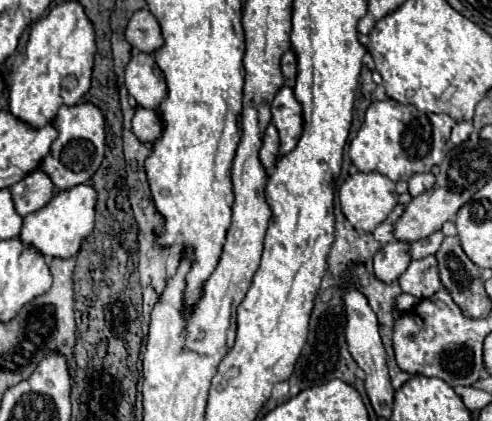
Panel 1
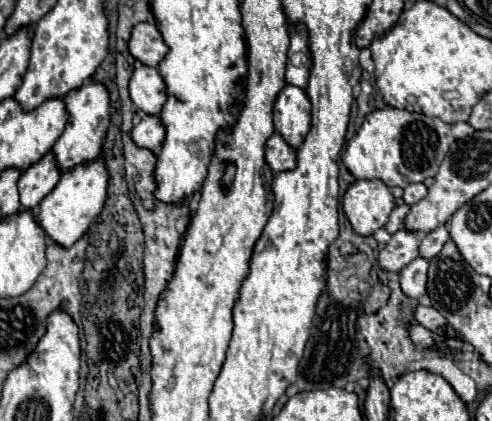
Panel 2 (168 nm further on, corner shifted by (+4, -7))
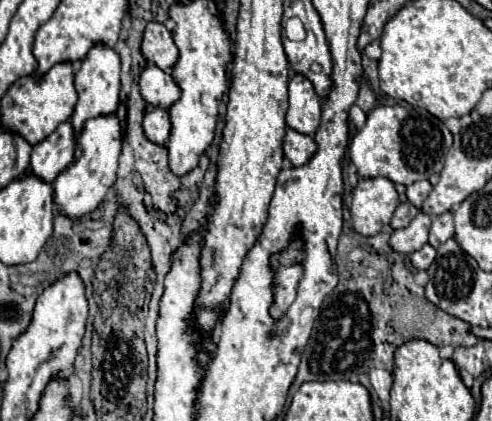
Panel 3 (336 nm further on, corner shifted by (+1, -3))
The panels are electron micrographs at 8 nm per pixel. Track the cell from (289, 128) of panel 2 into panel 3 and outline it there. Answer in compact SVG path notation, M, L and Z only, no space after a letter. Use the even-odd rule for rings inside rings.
M295 73L289 81L289 109L287 109L287 127L315 135L321 119L321 99L313 89L313 83Z

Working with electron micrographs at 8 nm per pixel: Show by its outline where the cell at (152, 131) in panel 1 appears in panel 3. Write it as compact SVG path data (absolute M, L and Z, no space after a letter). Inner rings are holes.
M147 109L145 119L143 119L143 129L149 141L157 145L165 145L171 133L169 113L165 109Z

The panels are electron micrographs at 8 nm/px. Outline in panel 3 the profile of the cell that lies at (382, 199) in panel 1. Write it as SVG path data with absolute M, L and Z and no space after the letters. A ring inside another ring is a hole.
M385 177L359 179L353 191L351 203L351 223L359 235L377 235L383 225L391 221L393 211L399 205L399 195L395 185Z

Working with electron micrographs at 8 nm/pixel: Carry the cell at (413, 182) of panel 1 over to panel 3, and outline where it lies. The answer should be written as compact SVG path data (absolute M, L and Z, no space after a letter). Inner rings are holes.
M415 181L415 183L411 183L407 187L407 199L409 199L411 205L415 205L417 209L421 209L421 205L427 199L429 191L431 191L431 183L429 181Z

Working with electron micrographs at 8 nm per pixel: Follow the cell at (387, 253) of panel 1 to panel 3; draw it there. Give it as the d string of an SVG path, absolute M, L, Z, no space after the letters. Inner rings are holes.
M419 211L417 217L407 227L397 229L393 233L389 243L391 243L391 247L395 251L411 255L413 251L419 251L427 243L429 227L431 227L431 217L427 213L423 213L423 211Z

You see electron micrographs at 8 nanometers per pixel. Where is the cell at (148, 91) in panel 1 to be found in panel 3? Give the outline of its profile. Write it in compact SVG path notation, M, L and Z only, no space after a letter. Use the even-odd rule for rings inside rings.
M149 63L141 73L139 87L143 99L159 109L169 109L171 103L175 103L181 95L179 85L171 79L171 75L153 63Z

